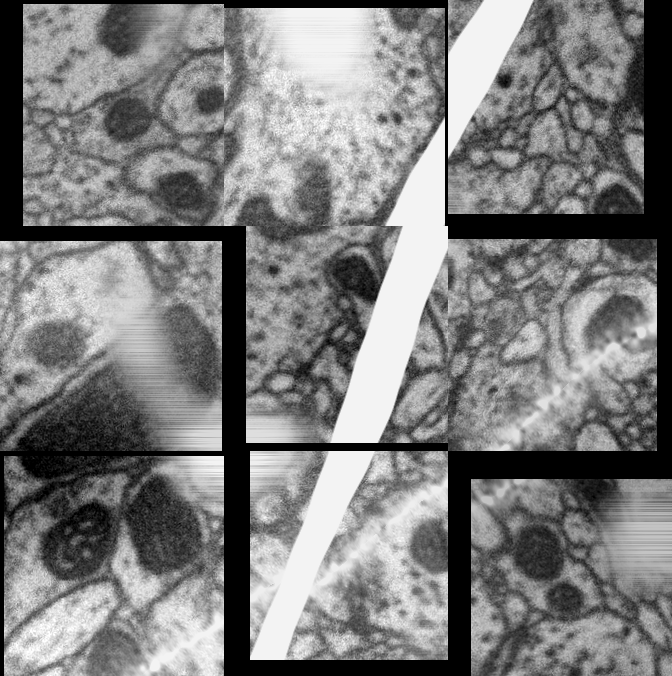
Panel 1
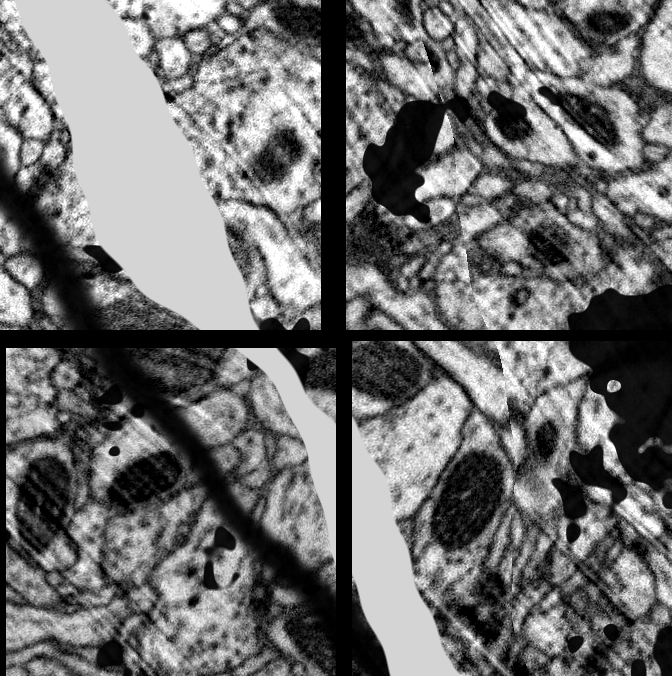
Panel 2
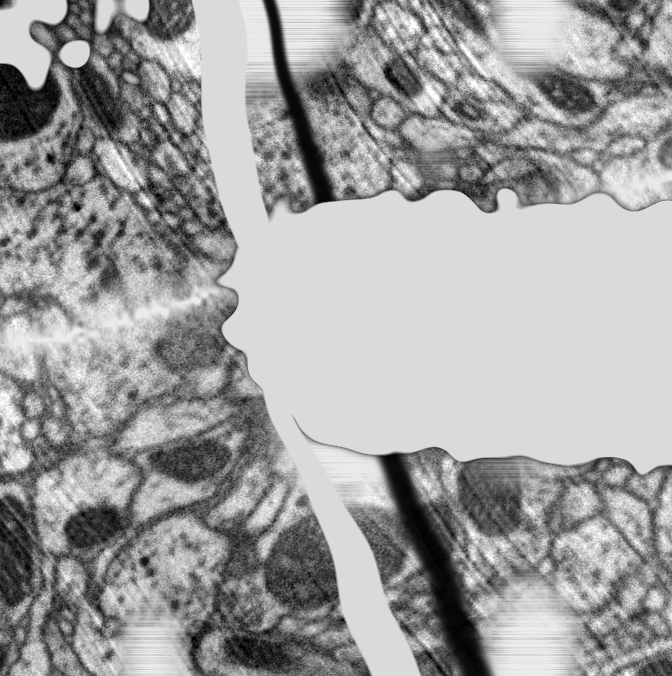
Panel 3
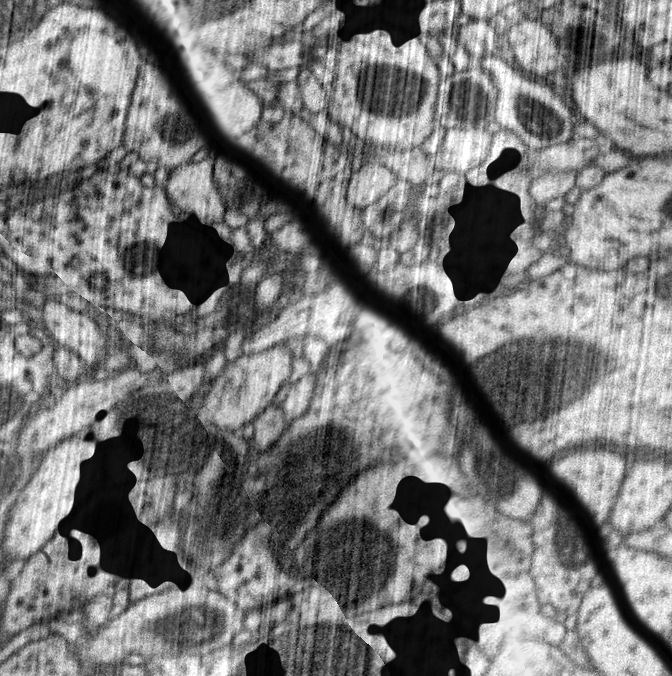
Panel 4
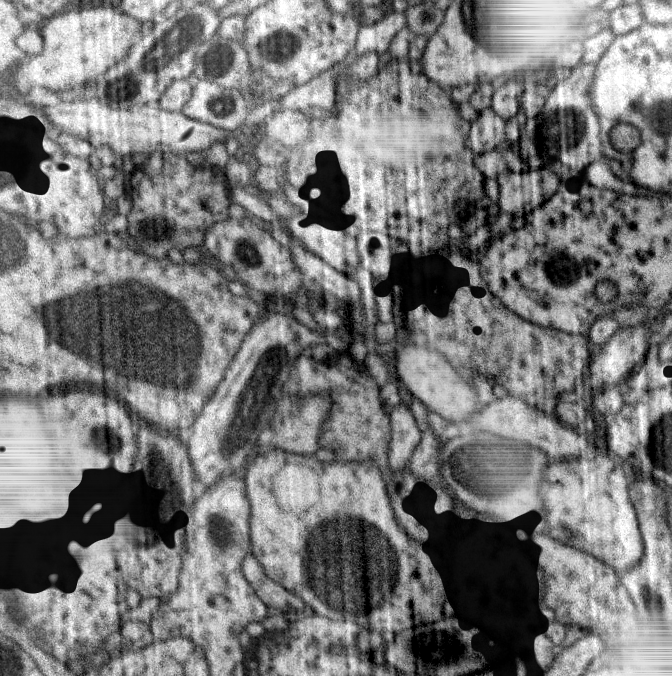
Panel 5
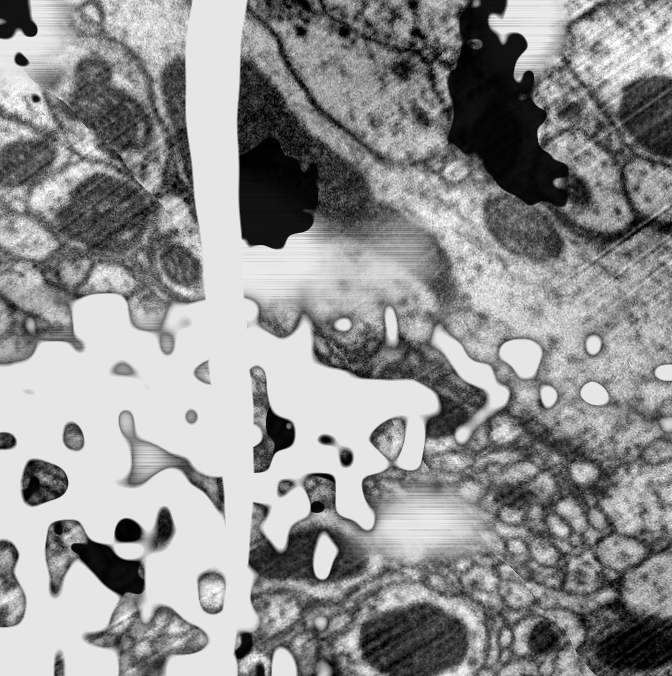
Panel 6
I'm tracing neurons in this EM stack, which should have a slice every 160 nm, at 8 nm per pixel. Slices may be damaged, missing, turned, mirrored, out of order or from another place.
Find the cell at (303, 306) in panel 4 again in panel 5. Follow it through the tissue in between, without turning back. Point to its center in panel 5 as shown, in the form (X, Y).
(316, 274)

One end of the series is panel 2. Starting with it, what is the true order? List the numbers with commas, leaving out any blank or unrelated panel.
2, 3, 5, 4, 1, 6

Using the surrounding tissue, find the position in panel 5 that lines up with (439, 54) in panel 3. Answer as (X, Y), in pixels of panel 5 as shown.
(234, 52)

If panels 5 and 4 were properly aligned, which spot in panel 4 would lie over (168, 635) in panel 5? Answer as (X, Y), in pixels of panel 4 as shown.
(540, 646)

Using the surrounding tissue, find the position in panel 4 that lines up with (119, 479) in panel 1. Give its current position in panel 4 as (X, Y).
(179, 478)

